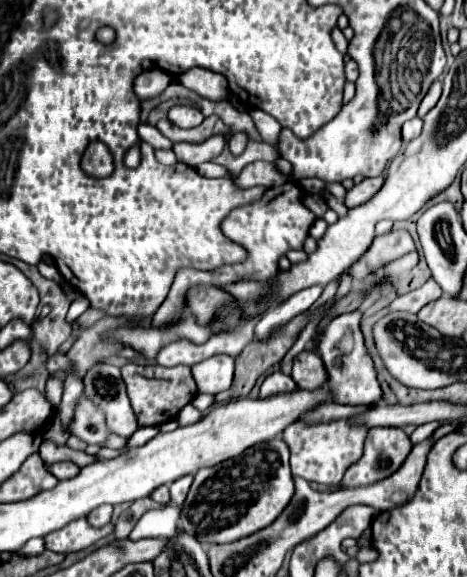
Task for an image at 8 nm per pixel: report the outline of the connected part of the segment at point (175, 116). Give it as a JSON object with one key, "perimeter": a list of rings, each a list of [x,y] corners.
{"perimeter":[[[174,105],[168,111],[168,119],[178,125],[178,127],[196,127],[204,121],[204,115],[200,113],[200,109],[196,107],[188,107],[188,105]]]}

